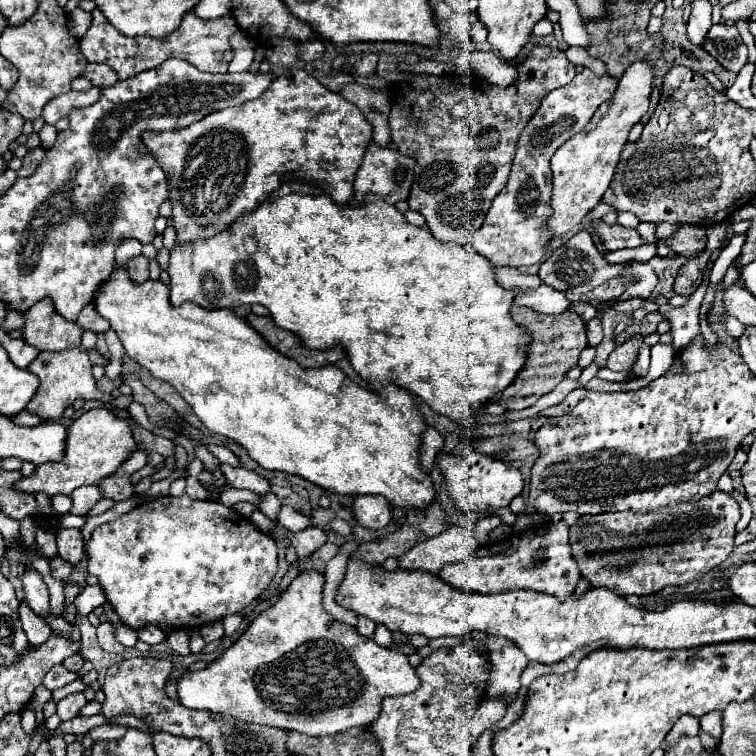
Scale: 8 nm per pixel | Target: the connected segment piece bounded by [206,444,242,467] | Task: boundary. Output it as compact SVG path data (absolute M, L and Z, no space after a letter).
M211 444L206 447L221 463L228 464L232 467L242 466L240 460L226 447L216 444Z

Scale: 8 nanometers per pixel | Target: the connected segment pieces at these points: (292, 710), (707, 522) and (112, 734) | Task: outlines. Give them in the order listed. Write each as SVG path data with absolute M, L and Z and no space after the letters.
M301 571L293 583L285 589L285 593L281 595L281 599L271 605L269 609L265 609L261 615L257 615L251 625L247 627L247 631L229 647L221 653L219 659L215 659L213 663L209 663L209 667L197 671L197 673L191 673L187 671L179 683L177 683L177 691L179 691L179 701L189 707L189 709L203 709L203 711L213 711L213 713L225 713L225 715L233 715L241 721L247 721L247 723L261 723L261 725L271 725L271 727L279 727L279 729L293 729L293 731L299 731L299 733L305 733L305 735L335 735L335 733L345 733L347 729L353 729L353 727L367 727L375 721L375 717L379 717L379 711L381 711L381 701L385 697L391 697L391 695L403 695L403 693L411 693L419 687L419 677L415 673L415 669L409 665L407 661L407 655L403 655L401 651L397 649L387 649L387 647L379 647L373 639L367 639L363 635L357 633L357 629L349 627L349 625L343 625L339 621L335 621L323 607L323 591L319 587L323 587L325 579L323 575L319 575L319 571Z
M715 491L697 503L681 503L667 509L657 509L653 513L601 513L583 515L577 525L571 525L569 541L571 555L579 565L581 575L589 583L589 589L605 587L623 597L627 595L651 595L669 585L699 581L705 573L719 567L733 551L735 523L739 521L739 503L723 491Z
M101 725L101 727L95 727L89 731L93 741L119 741L125 733L127 733L127 727L123 727L123 725L117 725L117 727Z

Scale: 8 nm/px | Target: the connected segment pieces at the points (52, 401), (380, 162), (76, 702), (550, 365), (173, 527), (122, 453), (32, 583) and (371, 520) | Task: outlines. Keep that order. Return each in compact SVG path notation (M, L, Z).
M63 349L59 353L39 353L39 357L29 365L29 371L35 373L41 381L35 397L29 401L27 411L41 415L45 419L61 419L63 411L73 405L77 399L99 399L105 401L107 397L97 389L95 379L91 375L91 361L85 349Z
M371 143L355 175L355 201L363 203L363 197L367 193L377 193L391 205L395 205L397 201L405 201L409 197L413 183L413 167L415 167L415 159L405 157L399 151L391 151L389 147L379 147Z
M73 693L73 695L67 695L65 699L61 699L57 703L57 715L61 717L61 721L69 721L69 719L75 719L79 717L79 709L87 703L85 695L83 693Z
M519 305L511 307L511 317L519 327L527 329L533 335L533 343L529 345L527 365L513 381L513 385L501 391L495 397L495 401L505 409L525 409L531 407L539 397L547 395L559 381L563 381L567 371L577 365L581 349L587 347L585 321L575 311L567 311L561 315L543 315L535 313L529 307L519 307Z
M157 497L137 505L115 521L99 525L89 539L89 573L97 575L107 601L121 621L133 629L165 623L173 629L201 629L257 601L277 573L277 545L257 531L249 519L217 501Z
M99 407L85 411L81 417L77 417L67 433L67 449L65 459L59 463L43 463L35 469L33 475L23 477L15 489L21 491L45 491L49 497L53 495L71 495L73 489L83 485L99 485L101 479L113 475L121 463L129 459L129 455L137 451L137 441L133 437L131 425L127 419L117 417L111 409Z
M29 567L23 575L23 589L25 589L25 601L29 603L33 613L39 615L41 619L47 619L49 617L47 585L45 585L43 577L33 567Z
M381 495L355 497L351 511L357 523L367 529L381 529L391 521L391 507Z

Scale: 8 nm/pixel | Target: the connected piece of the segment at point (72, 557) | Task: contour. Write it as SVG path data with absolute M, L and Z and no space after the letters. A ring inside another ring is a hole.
M57 529L57 555L77 567L83 559L83 537L79 529Z

